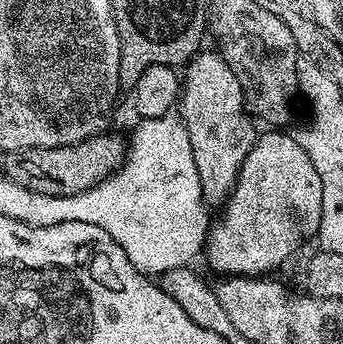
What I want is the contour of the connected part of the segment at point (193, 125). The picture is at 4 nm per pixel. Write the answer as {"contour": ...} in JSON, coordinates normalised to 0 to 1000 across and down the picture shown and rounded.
{"contour":[[[580,145],[539,198],[525,326],[548,375],[566,485],[583,503],[589,573],[603,605],[636,608],[668,578],[688,538],[700,491],[741,427],[746,378],[688,212],[633,145],[601,145]]]}

